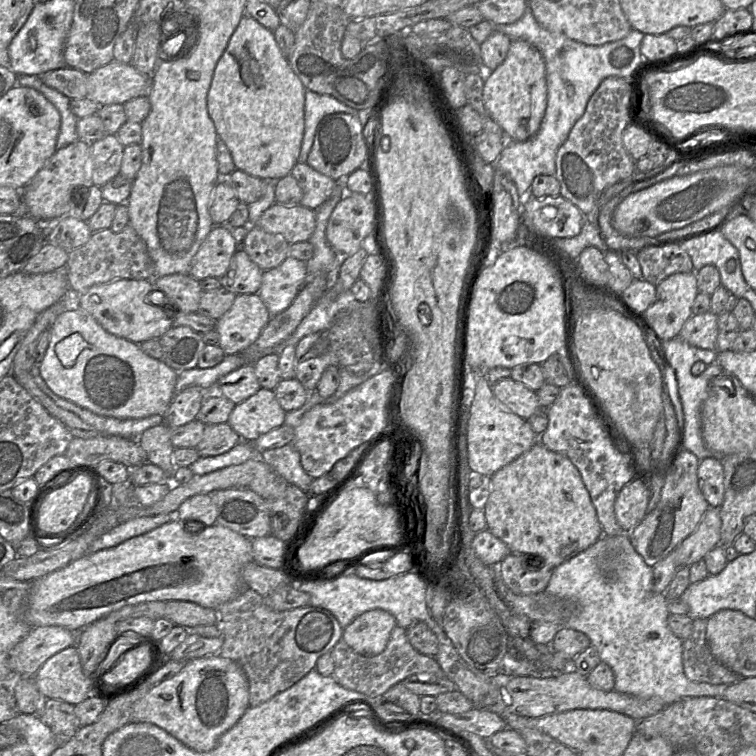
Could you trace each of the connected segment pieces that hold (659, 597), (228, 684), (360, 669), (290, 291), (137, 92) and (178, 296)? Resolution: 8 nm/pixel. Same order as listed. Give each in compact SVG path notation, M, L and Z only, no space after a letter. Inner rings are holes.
M629 534L600 537L588 549L556 567L544 591L558 597L577 600L580 613L570 618L563 628L580 631L588 636L601 660L607 663L613 673L614 690L641 698L658 697L666 705L670 705L687 697L717 697L722 698L729 685L713 685L709 683L690 681L683 669L683 641L670 630L667 618L669 611L664 593L652 591L653 567L647 565L631 544ZM605 552L619 552L619 565L613 578L606 577L601 571L601 563Z
M214 654L187 661L175 676L151 687L134 704L131 722L152 723L185 746L207 752L237 723L248 707L249 686L242 668L236 662Z
M395 626L384 651L376 656L362 656L349 647L344 640L339 640L330 651L334 660L333 677L343 687L360 692L373 698L385 693L405 678L419 673L431 673L445 676L435 657L419 653L411 645L406 629Z
M289 256L276 268L263 272L258 295L275 316L291 305L308 279L307 263Z
M113 60L88 74L87 98L100 106L121 104L143 95L151 86L151 76L138 71L131 63Z
M189 274L155 277L153 284L155 289L161 291L168 299L168 303L175 305L179 312L197 313L203 289L199 281Z

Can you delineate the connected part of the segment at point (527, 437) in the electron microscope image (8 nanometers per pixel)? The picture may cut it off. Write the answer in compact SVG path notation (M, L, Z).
M478 376L475 397L467 425L468 466L472 472L492 476L528 451L537 441L526 419L514 414L492 392L492 384L485 376Z

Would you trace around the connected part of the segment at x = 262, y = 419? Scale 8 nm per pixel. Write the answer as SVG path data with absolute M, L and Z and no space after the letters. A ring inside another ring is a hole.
M260 388L255 394L235 405L227 423L241 440L254 442L262 434L284 425L286 413L274 390Z

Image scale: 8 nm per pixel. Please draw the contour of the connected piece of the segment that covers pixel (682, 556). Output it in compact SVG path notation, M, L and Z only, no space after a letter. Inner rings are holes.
M709 507L696 530L675 548L677 567L690 567L719 545L721 524L719 507Z

